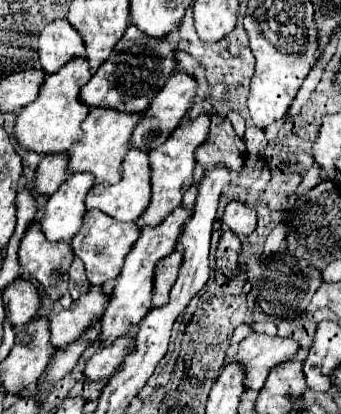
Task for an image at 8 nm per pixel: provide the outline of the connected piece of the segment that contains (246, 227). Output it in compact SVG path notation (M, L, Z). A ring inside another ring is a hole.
M232 200L226 204L222 220L240 238L246 238L248 234L252 234L256 230L256 212L238 200Z

